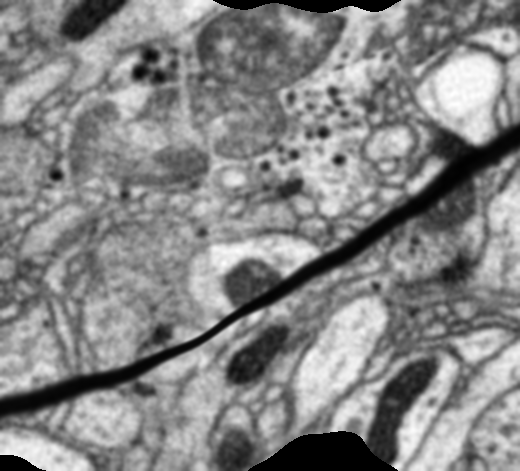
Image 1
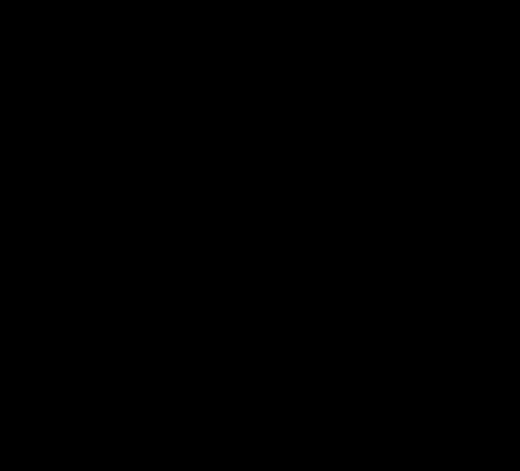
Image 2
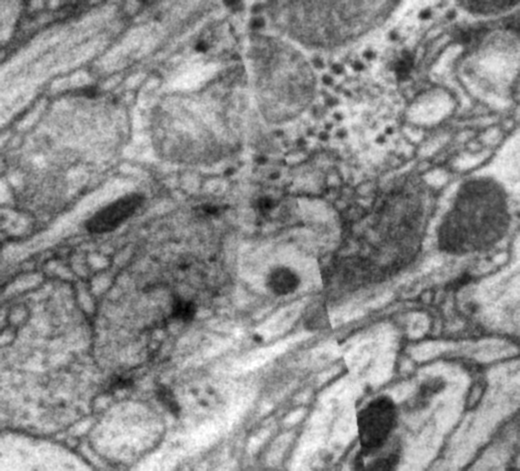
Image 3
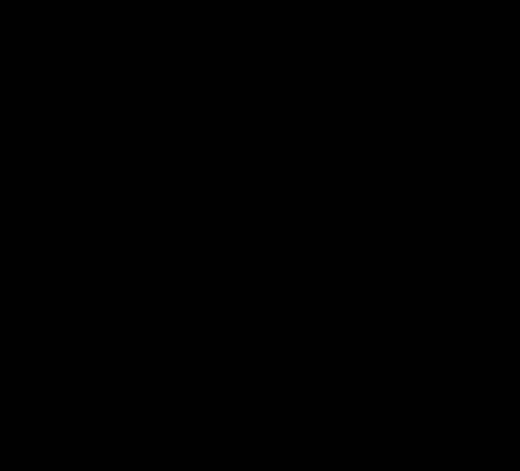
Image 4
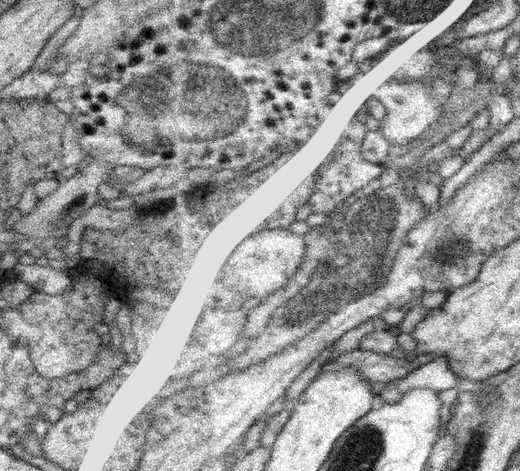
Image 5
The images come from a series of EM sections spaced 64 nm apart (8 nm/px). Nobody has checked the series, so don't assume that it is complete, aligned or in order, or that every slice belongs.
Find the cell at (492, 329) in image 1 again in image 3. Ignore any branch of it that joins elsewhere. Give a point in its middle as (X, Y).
(487, 350)

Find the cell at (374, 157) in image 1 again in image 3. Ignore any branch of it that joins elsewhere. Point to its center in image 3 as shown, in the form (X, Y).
(436, 106)

